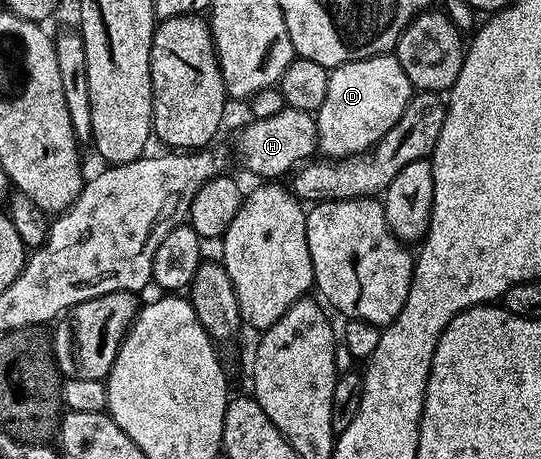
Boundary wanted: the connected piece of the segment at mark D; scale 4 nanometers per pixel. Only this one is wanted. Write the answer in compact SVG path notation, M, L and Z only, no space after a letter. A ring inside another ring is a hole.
M383 54L369 56L352 62L344 62L338 68L329 69L328 94L324 97L324 106L316 114L318 121L318 152L326 158L343 156L359 156L368 152L396 122L400 122L400 114L408 106L412 95L412 85L408 74L404 74L404 66L400 66L397 55Z

